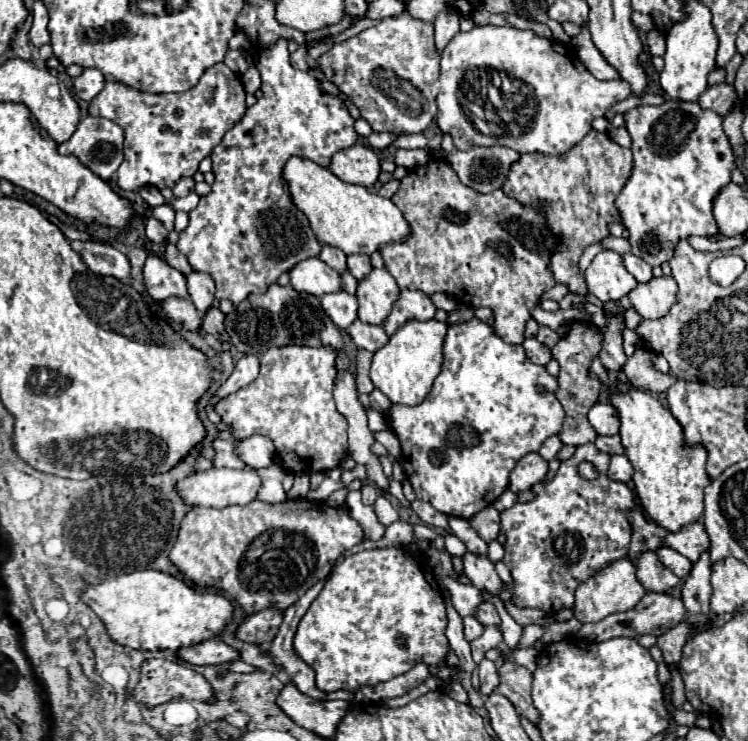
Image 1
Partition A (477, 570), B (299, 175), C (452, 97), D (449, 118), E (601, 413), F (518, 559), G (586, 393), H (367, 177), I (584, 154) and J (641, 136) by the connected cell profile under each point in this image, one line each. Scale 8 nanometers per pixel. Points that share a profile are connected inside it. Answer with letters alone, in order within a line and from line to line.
A
B
C D
E
F
G
H
I
J

